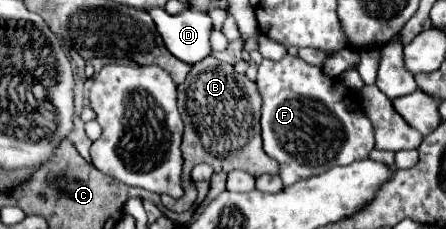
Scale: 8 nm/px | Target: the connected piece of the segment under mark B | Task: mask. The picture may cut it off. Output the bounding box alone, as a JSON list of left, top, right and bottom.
[161,55,277,211]

